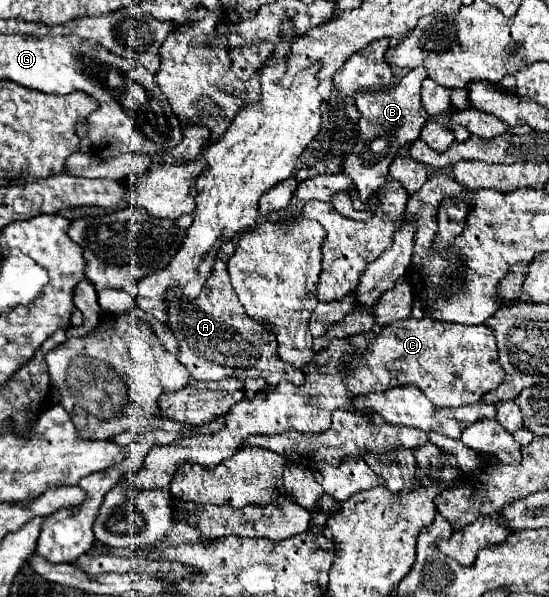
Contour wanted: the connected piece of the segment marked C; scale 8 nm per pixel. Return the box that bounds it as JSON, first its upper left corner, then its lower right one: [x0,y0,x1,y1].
[121,317,505,491]

